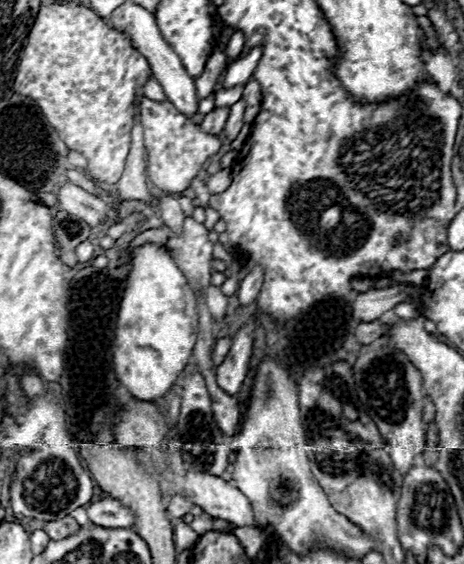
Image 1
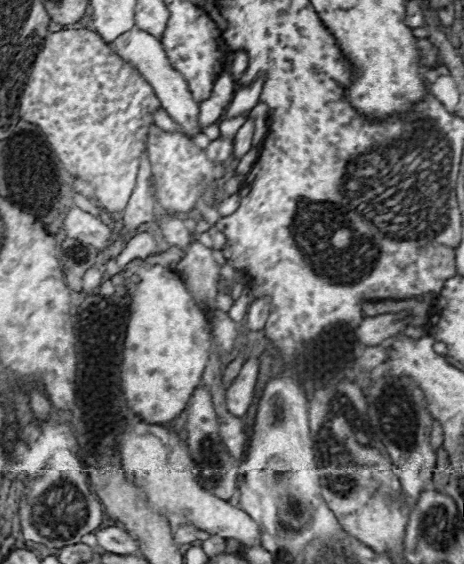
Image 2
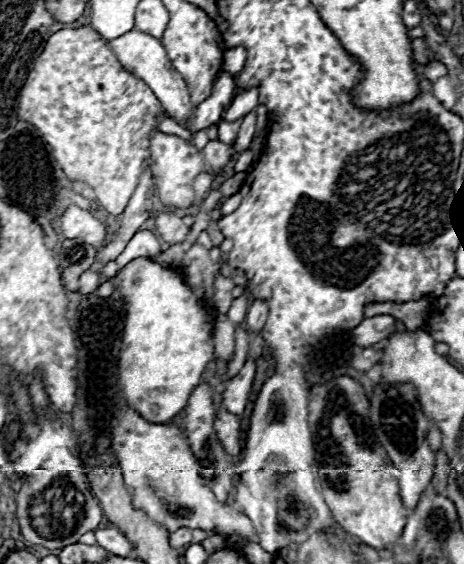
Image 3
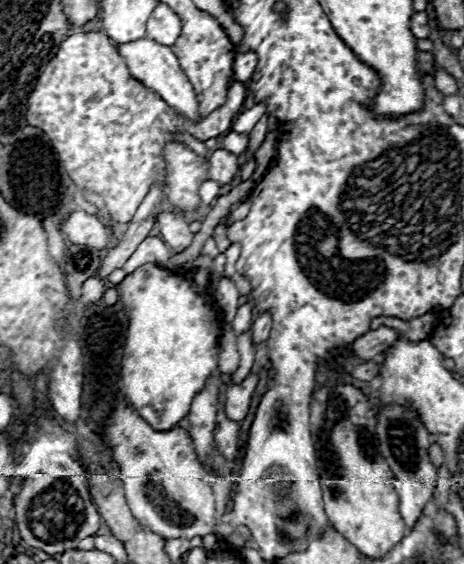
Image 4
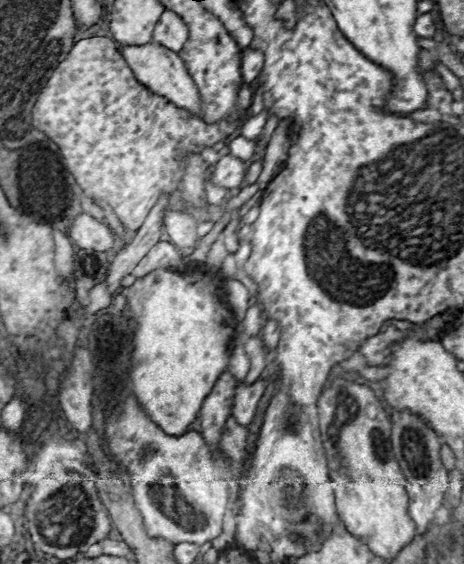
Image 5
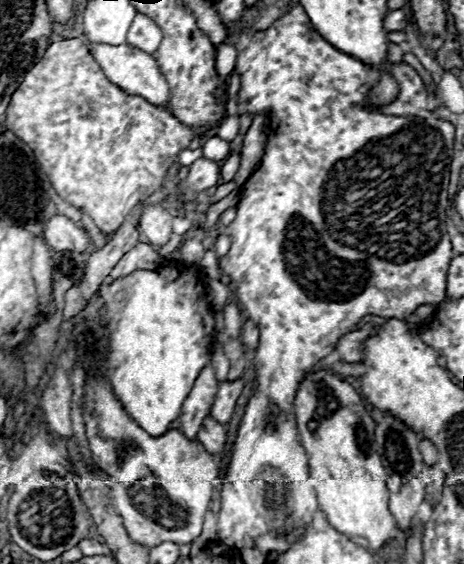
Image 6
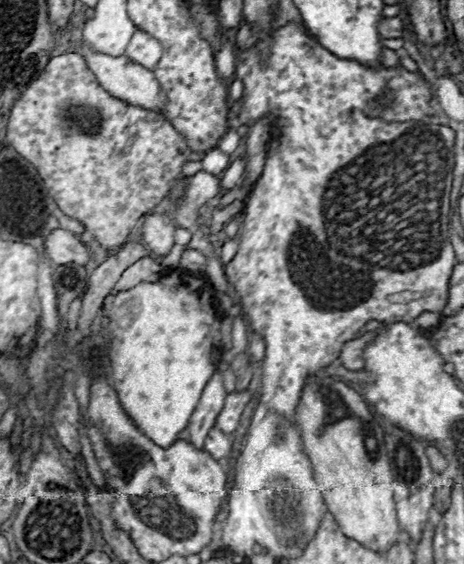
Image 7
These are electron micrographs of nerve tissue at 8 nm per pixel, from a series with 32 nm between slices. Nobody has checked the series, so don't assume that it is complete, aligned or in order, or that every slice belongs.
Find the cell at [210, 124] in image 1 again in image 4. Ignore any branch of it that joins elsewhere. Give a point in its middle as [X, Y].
[223, 165]

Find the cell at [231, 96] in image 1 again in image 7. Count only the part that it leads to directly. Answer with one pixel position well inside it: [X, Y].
[214, 162]

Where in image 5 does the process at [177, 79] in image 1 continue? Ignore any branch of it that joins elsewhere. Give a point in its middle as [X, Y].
[163, 72]

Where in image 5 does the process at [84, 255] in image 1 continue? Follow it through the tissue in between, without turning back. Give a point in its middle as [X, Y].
[99, 299]

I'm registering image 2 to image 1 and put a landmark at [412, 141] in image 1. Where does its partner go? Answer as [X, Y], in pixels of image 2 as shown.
[419, 163]

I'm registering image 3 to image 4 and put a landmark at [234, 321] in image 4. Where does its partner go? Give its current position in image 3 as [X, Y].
[228, 312]

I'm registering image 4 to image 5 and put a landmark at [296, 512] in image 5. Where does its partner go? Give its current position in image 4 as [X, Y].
[283, 509]

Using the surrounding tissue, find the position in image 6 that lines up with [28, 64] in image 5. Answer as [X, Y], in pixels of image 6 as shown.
[3, 67]

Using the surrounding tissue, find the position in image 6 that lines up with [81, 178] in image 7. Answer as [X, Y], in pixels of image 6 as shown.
[78, 165]

